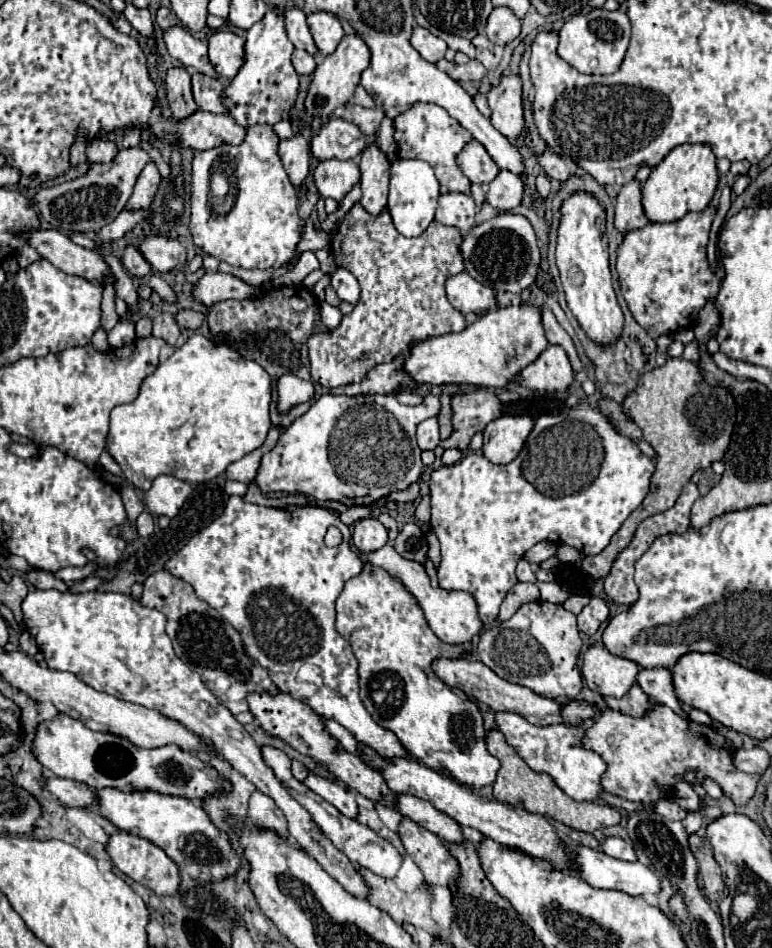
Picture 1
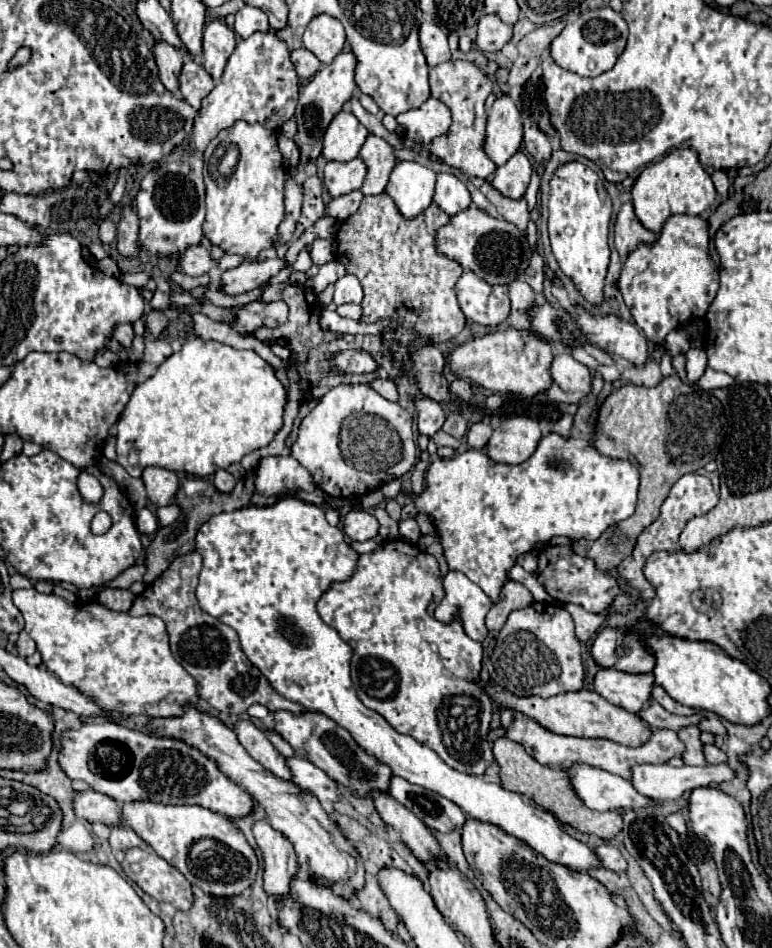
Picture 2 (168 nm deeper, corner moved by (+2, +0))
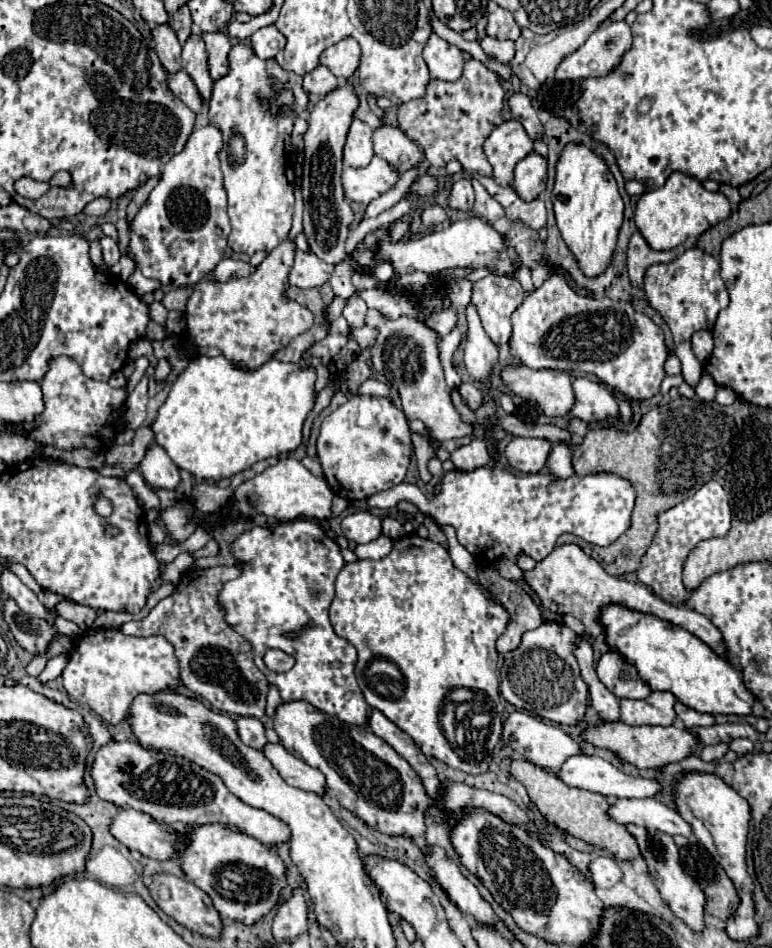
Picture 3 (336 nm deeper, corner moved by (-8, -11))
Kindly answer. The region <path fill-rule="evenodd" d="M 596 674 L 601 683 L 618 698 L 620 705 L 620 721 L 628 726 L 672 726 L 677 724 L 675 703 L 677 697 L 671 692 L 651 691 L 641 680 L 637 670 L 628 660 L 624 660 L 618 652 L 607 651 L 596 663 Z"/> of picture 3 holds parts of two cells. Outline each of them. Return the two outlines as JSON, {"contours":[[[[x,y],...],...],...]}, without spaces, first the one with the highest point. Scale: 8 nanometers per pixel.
{"contours":[[[[613,650],[607,651],[599,658],[596,663],[596,674],[618,700],[645,700],[652,692],[641,680],[635,666]]],[[[652,691],[645,700],[622,699],[619,700],[620,721],[628,726],[672,726],[677,724],[677,714],[674,707],[677,702],[677,697],[666,691]]]]}

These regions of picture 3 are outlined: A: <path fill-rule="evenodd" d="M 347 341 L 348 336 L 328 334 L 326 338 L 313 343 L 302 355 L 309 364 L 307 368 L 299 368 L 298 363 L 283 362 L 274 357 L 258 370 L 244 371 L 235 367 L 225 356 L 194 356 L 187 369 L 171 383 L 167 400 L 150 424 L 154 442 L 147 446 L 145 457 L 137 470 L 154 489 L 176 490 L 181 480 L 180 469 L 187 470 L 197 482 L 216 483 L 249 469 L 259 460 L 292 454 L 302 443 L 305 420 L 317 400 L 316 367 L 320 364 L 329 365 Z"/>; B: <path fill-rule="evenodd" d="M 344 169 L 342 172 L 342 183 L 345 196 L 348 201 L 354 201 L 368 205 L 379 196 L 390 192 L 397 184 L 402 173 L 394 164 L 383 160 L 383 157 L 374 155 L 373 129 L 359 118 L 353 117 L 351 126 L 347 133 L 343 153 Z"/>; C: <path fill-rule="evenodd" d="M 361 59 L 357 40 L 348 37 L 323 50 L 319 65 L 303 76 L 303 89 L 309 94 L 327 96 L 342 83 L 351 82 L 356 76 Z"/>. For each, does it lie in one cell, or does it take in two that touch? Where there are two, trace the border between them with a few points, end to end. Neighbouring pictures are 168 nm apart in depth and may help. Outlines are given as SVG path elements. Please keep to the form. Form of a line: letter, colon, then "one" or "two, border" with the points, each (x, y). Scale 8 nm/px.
A: two, border (154, 442), (168, 455), (180, 468)
B: two, border (374, 155), (362, 167), (344, 167)
C: two, border (319, 64), (324, 65), (341, 83)

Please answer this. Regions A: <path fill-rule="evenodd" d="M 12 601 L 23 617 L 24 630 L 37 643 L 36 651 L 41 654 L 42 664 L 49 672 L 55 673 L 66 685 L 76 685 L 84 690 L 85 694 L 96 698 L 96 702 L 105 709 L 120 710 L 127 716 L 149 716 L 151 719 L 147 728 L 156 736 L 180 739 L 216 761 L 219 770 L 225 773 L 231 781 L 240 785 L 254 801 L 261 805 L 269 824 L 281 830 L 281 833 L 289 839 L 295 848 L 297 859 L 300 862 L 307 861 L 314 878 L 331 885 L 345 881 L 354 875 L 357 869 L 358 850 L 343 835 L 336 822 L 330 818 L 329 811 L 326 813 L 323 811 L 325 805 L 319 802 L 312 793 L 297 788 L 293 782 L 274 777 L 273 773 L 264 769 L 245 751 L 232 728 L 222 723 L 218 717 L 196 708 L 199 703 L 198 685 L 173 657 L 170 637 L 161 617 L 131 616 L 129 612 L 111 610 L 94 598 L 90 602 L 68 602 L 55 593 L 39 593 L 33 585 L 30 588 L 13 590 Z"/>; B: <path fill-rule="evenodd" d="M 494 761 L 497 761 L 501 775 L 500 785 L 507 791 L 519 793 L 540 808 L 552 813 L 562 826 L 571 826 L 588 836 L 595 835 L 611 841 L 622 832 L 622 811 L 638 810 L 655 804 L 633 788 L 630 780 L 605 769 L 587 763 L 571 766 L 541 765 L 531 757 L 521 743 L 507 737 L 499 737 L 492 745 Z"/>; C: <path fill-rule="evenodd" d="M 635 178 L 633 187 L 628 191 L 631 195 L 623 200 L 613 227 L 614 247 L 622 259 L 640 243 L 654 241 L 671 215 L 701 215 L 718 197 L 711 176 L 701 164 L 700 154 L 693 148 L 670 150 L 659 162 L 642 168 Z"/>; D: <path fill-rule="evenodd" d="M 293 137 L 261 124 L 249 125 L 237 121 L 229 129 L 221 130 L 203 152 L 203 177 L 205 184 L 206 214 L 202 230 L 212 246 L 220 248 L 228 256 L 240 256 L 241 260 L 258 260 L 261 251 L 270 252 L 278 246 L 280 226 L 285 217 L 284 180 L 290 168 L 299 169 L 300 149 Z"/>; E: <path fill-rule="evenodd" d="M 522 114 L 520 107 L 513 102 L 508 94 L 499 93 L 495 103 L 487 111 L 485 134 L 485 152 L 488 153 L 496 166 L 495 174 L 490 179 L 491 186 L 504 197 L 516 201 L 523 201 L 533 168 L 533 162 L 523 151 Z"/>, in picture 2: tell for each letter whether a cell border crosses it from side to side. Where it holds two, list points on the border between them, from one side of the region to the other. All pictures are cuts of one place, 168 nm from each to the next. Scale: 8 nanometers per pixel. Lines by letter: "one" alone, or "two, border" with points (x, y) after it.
A: two, border (195, 708), (189, 705), (178, 716), (151, 718)
B: two, border (563, 767), (562, 770), (568, 776), (569, 786), (585, 805), (595, 810), (621, 811)
C: two, border (628, 198), (631, 200), (638, 220), (657, 234)
D: two, border (278, 131), (277, 146), (287, 170)
E: two, border (522, 149), (518, 149), (502, 164), (496, 166)

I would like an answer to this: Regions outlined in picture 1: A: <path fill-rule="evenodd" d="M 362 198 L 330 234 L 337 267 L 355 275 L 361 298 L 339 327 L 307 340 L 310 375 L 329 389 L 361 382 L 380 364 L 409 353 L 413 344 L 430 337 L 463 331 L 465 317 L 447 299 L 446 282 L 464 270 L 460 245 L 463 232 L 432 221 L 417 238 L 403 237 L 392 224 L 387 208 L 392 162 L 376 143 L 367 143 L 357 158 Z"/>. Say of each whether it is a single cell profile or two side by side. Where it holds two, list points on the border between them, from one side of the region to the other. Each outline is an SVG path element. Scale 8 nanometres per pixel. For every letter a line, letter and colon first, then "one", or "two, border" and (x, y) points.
A: two, border (360, 202), (373, 215), (386, 208)

